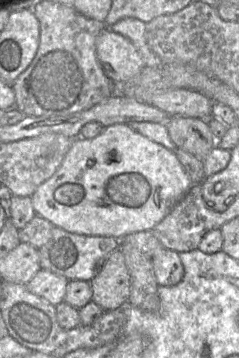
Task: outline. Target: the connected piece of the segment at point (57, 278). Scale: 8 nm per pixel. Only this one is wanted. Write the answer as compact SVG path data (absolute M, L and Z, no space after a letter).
M40 269L26 285L35 295L56 306L64 301L69 280L46 269Z

